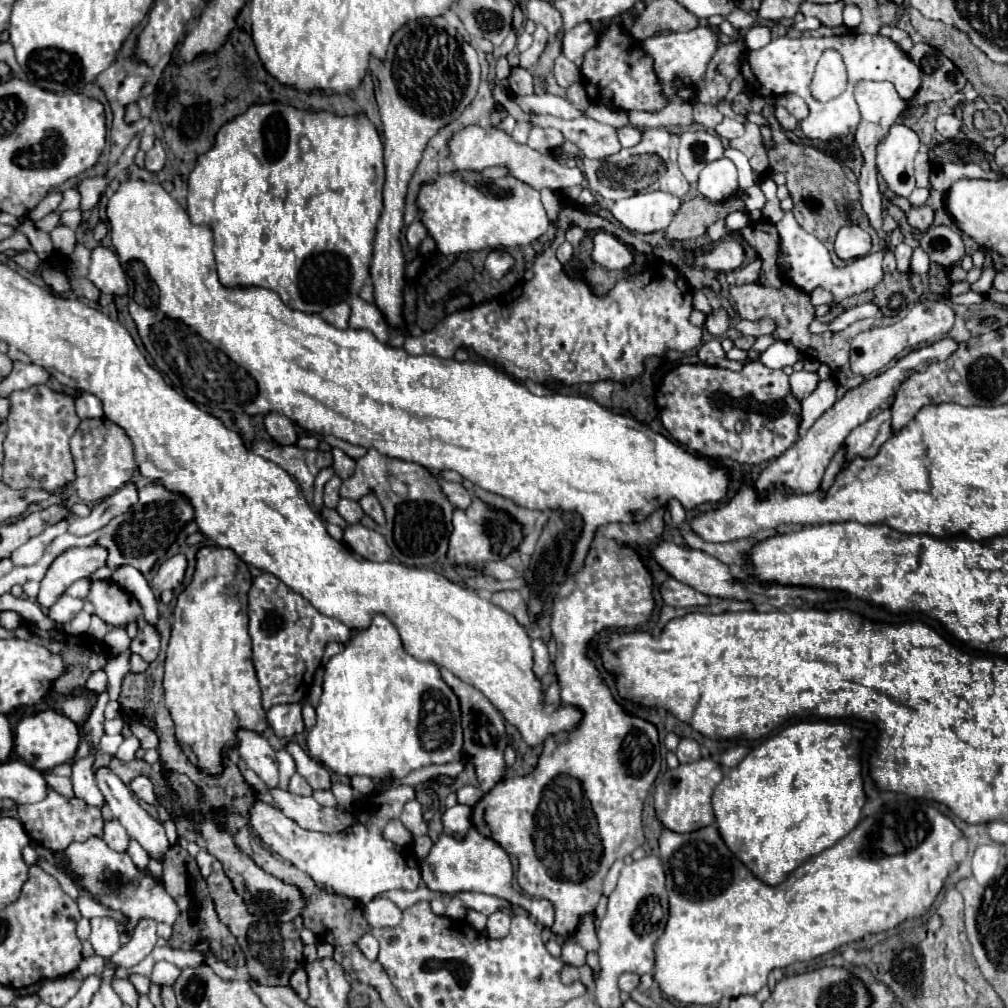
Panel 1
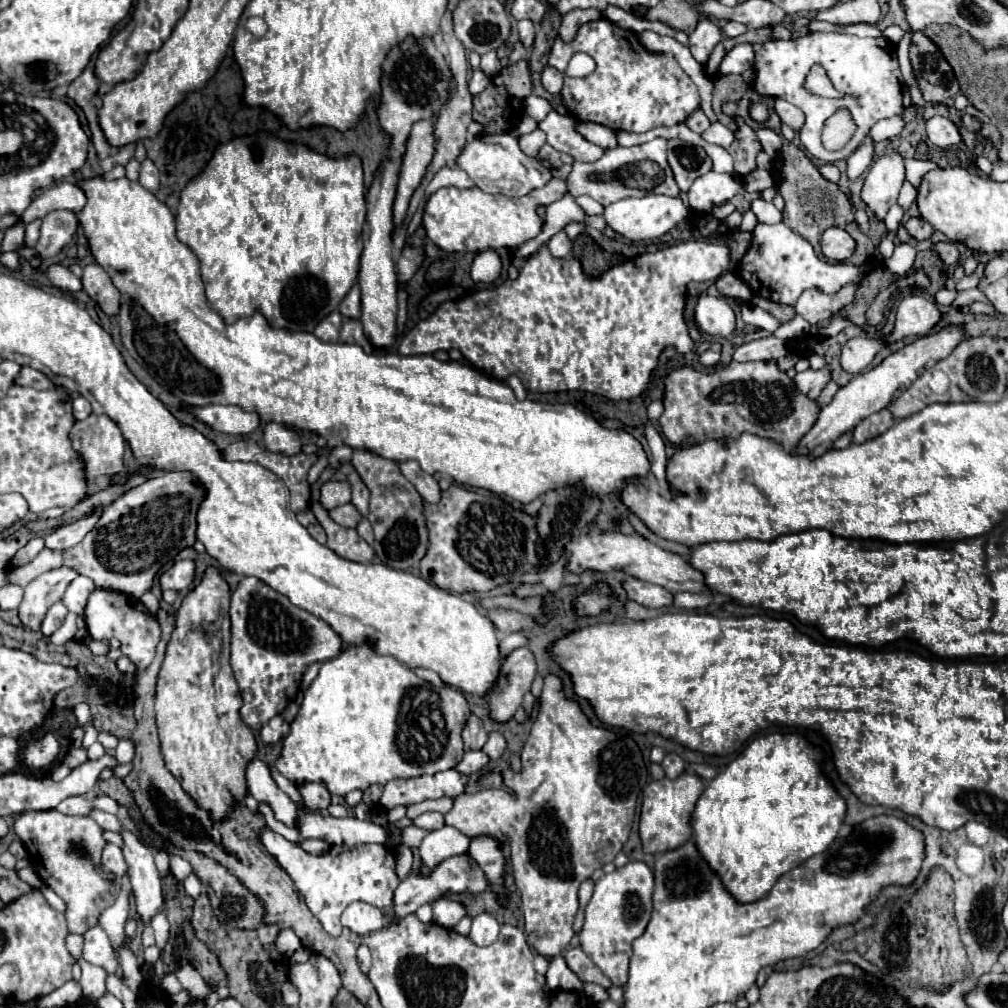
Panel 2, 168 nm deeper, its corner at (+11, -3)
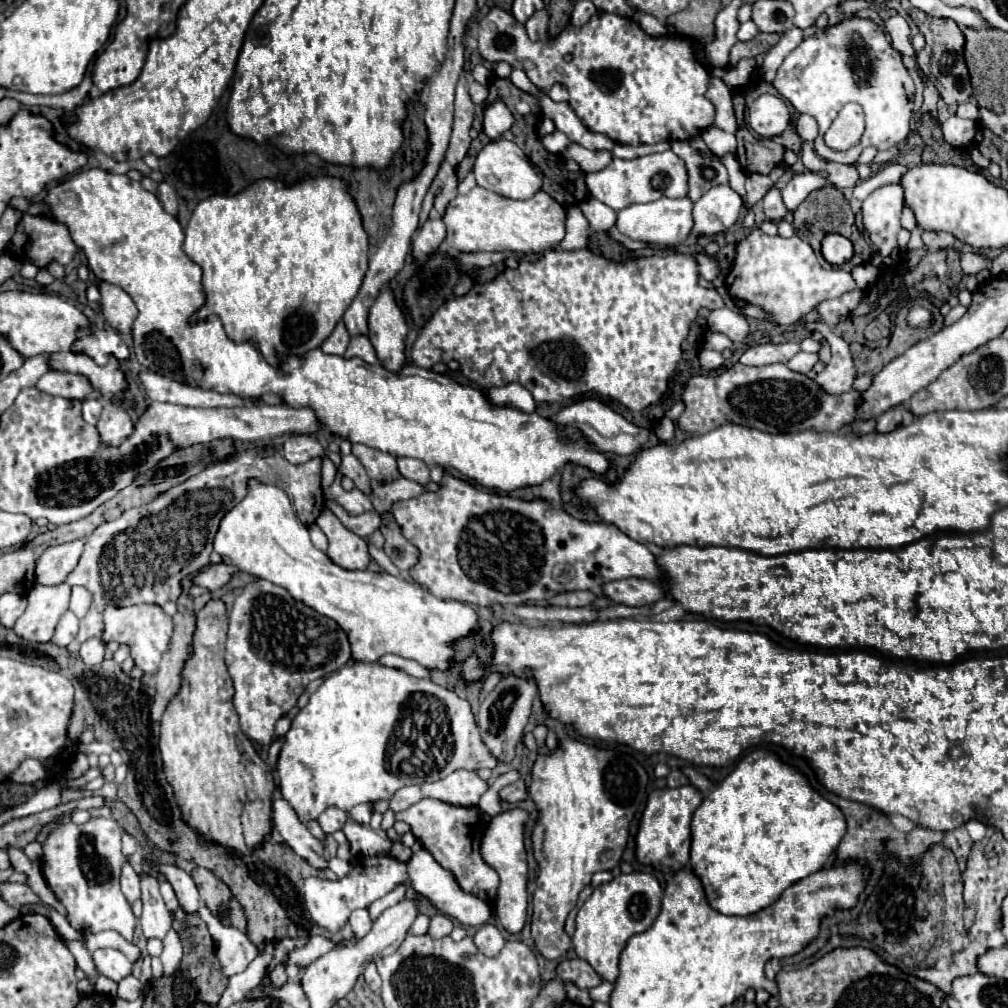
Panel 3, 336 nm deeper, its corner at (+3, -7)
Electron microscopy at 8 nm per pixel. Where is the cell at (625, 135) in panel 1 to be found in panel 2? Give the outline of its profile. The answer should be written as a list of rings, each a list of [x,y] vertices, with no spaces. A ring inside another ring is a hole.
[[[579,123],[577,131],[591,143],[603,147],[603,149],[615,149],[617,143],[617,133],[605,125],[599,123]]]

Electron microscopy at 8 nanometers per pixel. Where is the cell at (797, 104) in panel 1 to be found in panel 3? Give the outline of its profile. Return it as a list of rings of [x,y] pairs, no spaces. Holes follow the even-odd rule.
[[[801,115],[797,121],[797,133],[803,141],[813,141],[817,137],[817,121],[811,115]]]

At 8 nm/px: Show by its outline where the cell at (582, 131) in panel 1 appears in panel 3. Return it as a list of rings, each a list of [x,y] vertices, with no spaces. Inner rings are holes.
[[[571,143],[565,153],[567,159],[575,159],[581,167],[583,173],[593,173],[593,171],[601,171],[611,163],[611,153],[609,151],[589,151],[577,143]]]

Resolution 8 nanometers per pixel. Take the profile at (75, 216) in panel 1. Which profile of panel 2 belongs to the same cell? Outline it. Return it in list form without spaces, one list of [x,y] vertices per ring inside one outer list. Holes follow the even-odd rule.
[[[51,211],[43,217],[41,225],[41,237],[35,245],[37,253],[41,259],[51,259],[55,257],[71,239],[73,233],[77,231],[79,221],[71,211]]]

